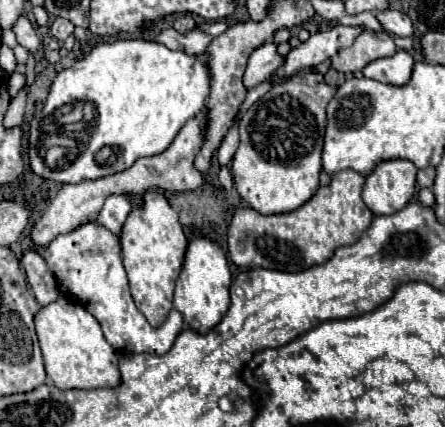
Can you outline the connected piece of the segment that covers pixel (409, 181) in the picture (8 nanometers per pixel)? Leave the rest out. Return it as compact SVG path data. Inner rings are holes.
M409 160L381 162L373 174L365 178L363 202L375 216L395 214L415 196L417 166Z

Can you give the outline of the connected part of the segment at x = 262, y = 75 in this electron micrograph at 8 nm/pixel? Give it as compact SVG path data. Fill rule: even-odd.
M267 42L263 46L259 46L247 64L247 70L243 74L243 86L245 90L253 90L255 86L259 86L261 82L265 82L279 66L281 66L283 58L275 52L275 44Z

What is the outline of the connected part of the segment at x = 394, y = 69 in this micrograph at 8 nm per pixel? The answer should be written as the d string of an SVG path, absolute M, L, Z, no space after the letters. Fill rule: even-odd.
M397 50L397 54L389 56L389 58L379 58L371 64L367 64L363 70L363 76L377 80L381 84L403 86L403 84L407 84L407 80L411 80L413 64L415 64L415 60L409 52Z

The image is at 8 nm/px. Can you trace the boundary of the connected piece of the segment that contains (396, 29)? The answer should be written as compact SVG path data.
M393 8L377 12L377 20L383 24L383 28L395 36L413 36L413 22L407 14L397 12Z

